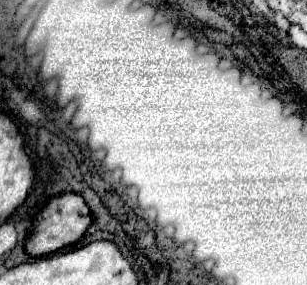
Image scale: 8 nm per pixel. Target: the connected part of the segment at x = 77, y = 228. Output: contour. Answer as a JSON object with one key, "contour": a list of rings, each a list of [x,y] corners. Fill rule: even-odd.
{"contour":[[[74,193],[60,195],[42,209],[42,213],[38,215],[38,223],[32,225],[32,235],[26,241],[26,253],[40,257],[40,255],[54,253],[66,245],[72,245],[84,237],[84,233],[92,223],[94,223],[94,215],[80,195],[74,195]]]}

